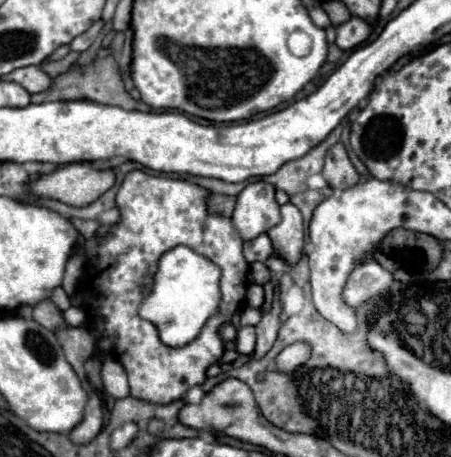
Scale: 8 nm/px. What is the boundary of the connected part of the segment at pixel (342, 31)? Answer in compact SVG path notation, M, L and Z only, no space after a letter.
M352 16L348 22L336 26L336 44L342 50L352 50L360 46L370 36L370 32L372 32L372 26L366 20Z

